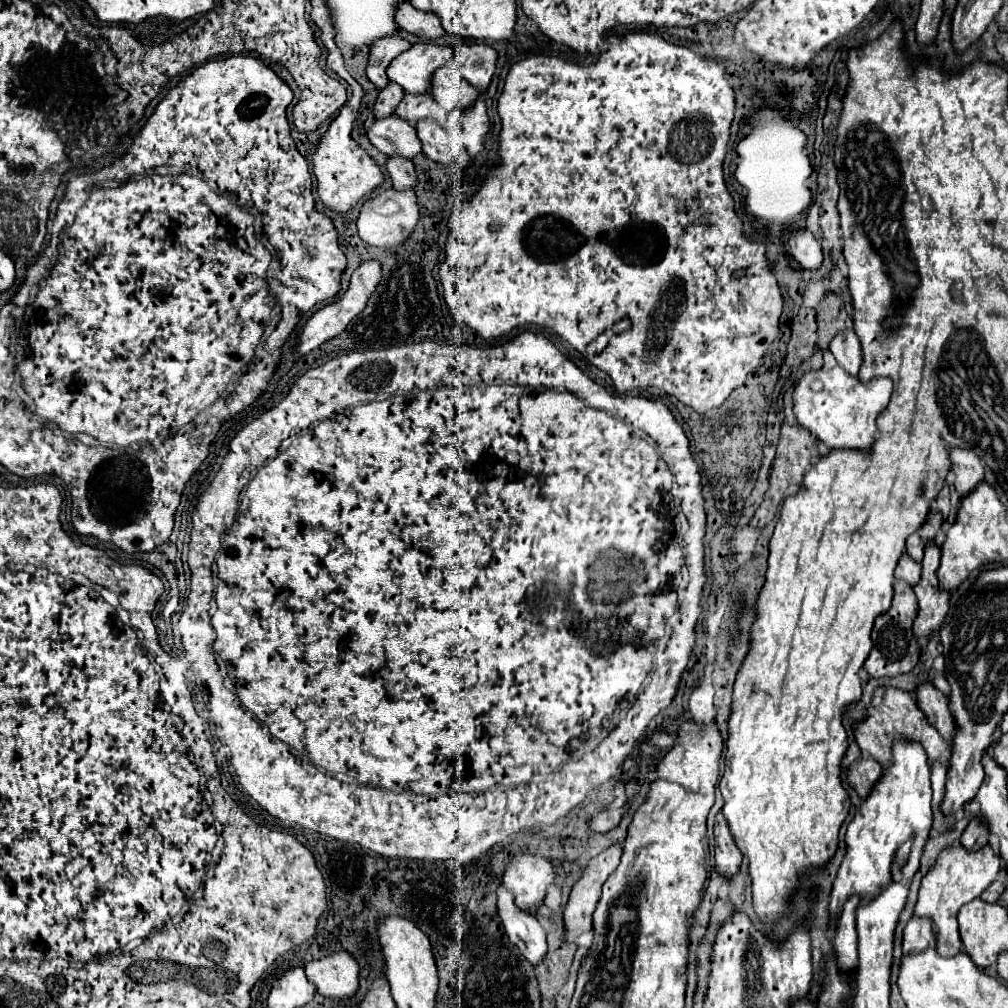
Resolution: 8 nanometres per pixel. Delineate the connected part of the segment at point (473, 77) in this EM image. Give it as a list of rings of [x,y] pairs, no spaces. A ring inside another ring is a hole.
[[[458,43],[454,49],[454,63],[460,75],[478,91],[484,93],[496,71],[498,53],[484,43]]]

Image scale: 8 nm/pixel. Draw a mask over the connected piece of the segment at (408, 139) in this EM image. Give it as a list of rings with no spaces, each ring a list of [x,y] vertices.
[[[396,115],[388,119],[376,119],[374,125],[368,129],[368,139],[378,151],[388,157],[400,155],[404,159],[414,159],[422,153],[416,129],[412,125],[406,125],[406,121]]]

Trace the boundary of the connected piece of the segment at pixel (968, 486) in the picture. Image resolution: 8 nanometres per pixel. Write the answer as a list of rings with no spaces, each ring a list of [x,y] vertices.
[[[950,449],[952,471],[956,475],[954,487],[956,491],[966,497],[978,483],[984,481],[984,467],[980,457],[970,449]]]

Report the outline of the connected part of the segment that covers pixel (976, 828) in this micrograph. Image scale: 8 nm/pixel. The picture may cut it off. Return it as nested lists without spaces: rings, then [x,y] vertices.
[[[972,819],[968,823],[968,827],[964,829],[962,837],[960,837],[960,843],[964,845],[964,849],[968,851],[980,851],[986,843],[988,843],[988,827],[984,821],[980,819]]]

